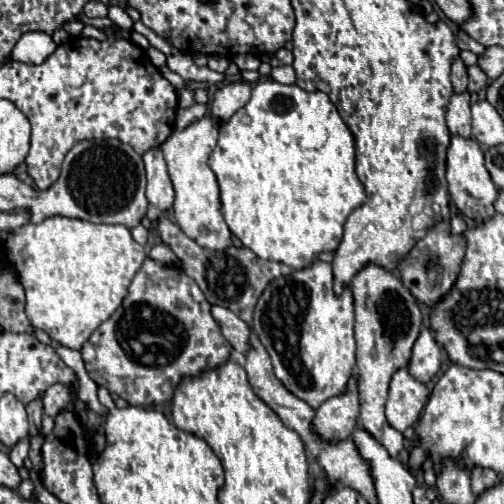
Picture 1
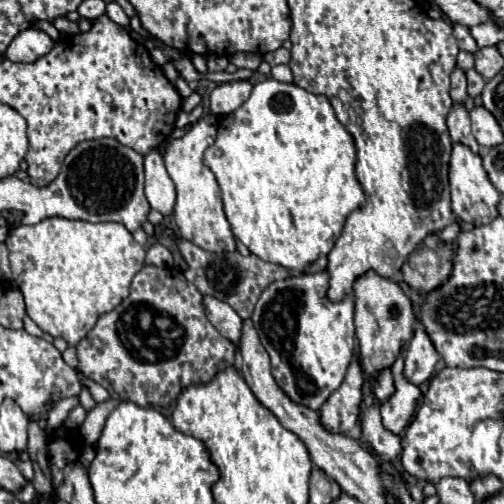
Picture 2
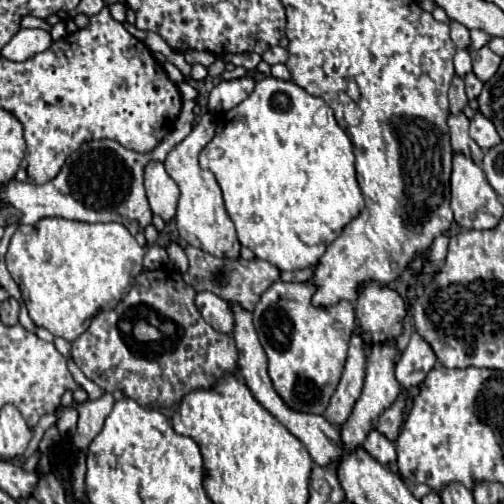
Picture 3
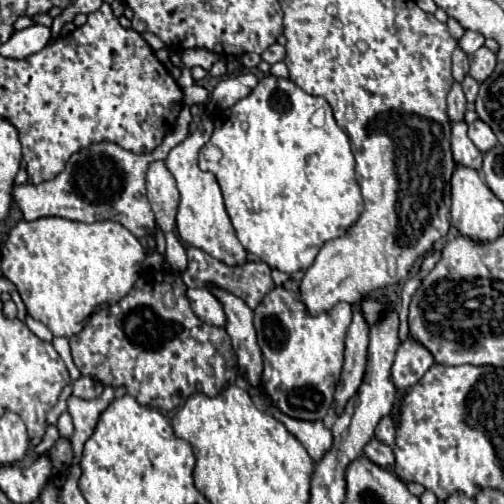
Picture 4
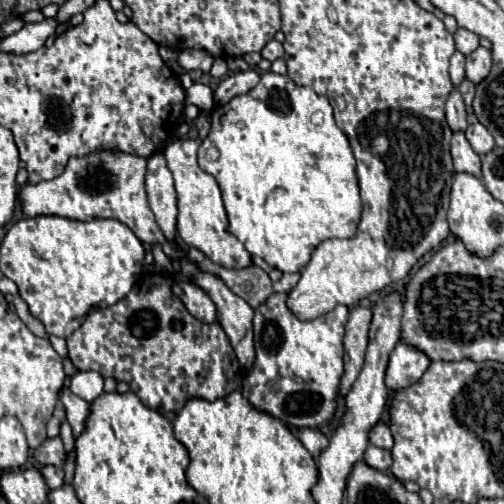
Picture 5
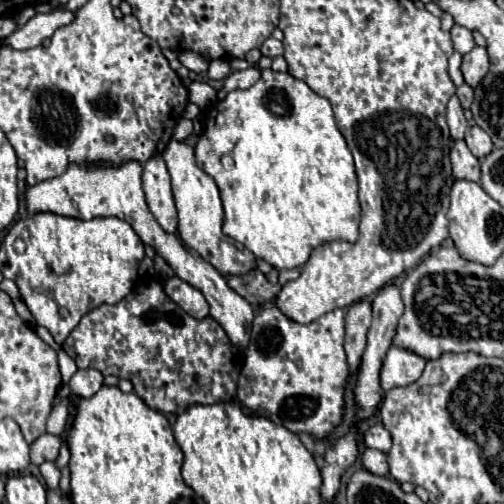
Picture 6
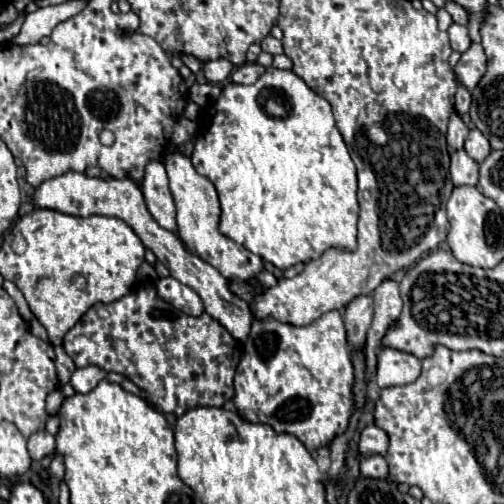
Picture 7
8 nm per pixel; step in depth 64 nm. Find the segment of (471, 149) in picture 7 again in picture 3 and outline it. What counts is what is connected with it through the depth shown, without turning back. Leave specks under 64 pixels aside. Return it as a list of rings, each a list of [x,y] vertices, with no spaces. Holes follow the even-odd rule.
[[[476,112],[476,116],[472,118],[470,132],[472,132],[474,142],[482,150],[488,150],[488,148],[492,148],[492,146],[496,146],[496,144],[502,142],[500,136],[498,136],[498,132],[496,132],[496,128],[494,128],[494,124],[488,118],[484,118],[480,112]]]

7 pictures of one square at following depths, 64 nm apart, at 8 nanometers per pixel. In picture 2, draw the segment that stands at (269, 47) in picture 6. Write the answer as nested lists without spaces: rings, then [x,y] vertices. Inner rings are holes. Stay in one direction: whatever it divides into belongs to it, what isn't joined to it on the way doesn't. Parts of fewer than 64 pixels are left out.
[[[278,48],[274,52],[268,52],[264,54],[264,60],[270,64],[270,66],[276,66],[276,64],[288,64],[290,62],[290,52],[286,48]]]

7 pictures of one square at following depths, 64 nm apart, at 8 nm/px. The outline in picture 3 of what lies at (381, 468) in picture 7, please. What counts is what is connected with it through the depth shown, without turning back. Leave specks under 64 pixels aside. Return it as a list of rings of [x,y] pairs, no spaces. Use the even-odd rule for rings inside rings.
[[[372,430],[368,434],[368,438],[364,440],[362,448],[366,448],[366,452],[370,456],[376,456],[376,460],[380,460],[380,464],[384,464],[384,466],[396,462],[396,444],[390,442],[386,436],[382,436],[376,430]]]

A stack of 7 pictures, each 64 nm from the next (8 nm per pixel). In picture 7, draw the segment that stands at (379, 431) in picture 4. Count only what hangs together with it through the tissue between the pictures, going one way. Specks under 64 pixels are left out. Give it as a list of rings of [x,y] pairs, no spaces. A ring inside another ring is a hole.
[[[366,426],[360,432],[360,442],[358,442],[358,450],[360,456],[372,456],[372,454],[380,454],[384,456],[388,450],[388,436],[384,430],[380,430],[378,426]]]

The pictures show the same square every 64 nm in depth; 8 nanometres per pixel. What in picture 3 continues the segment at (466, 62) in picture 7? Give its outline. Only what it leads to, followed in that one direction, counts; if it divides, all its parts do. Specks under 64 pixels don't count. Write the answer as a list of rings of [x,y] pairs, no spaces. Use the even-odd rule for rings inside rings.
[[[488,46],[472,52],[472,66],[474,66],[472,72],[474,72],[474,74],[478,76],[478,80],[482,80],[482,82],[486,82],[486,80],[490,80],[490,78],[494,76],[494,72],[496,72],[498,66],[500,66],[500,62],[502,62],[502,58],[496,56]]]

